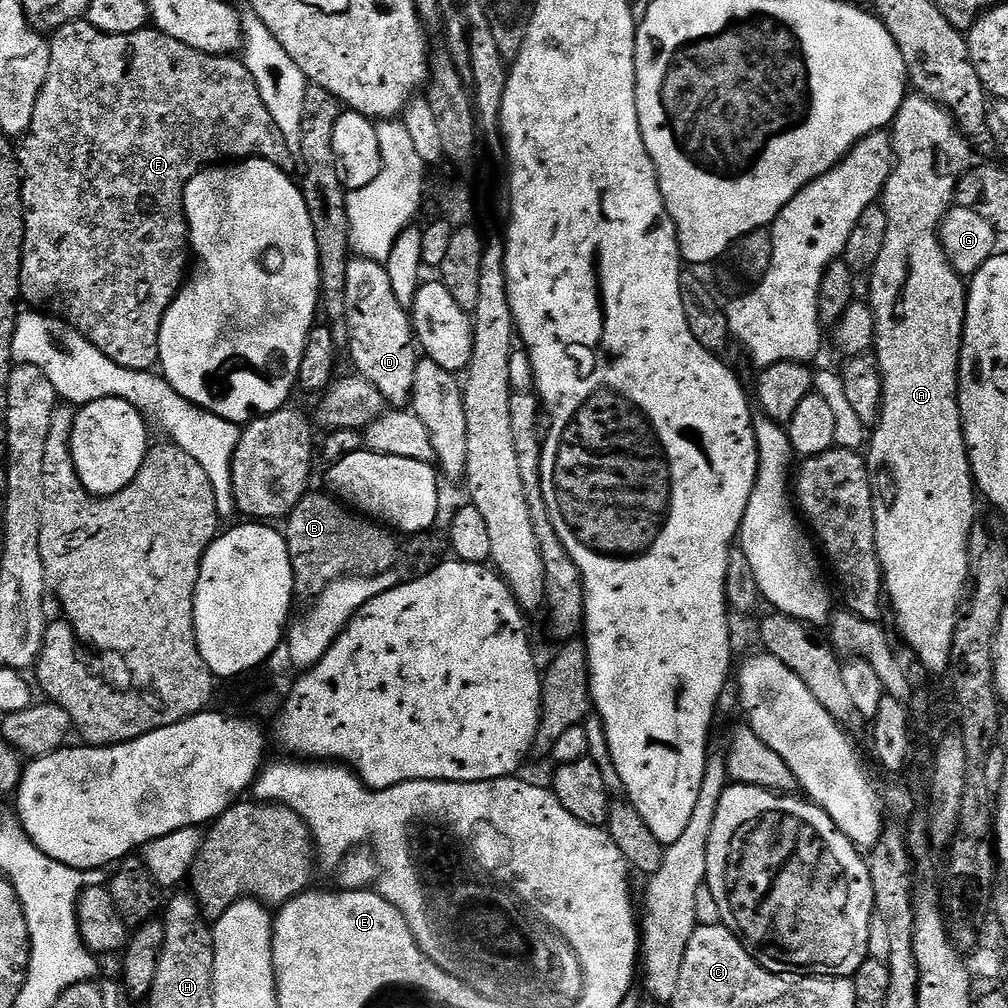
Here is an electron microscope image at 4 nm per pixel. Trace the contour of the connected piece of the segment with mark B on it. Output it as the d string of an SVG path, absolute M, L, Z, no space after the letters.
M303 496L282 528L290 550L296 596L300 598L320 596L325 586L342 576L375 576L393 571L398 564L398 540L396 544L397 537L387 527L353 514L343 503L328 496Z

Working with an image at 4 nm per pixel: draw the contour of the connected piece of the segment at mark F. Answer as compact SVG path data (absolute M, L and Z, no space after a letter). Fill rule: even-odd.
M84 18L56 29L50 43L50 70L38 94L38 102L34 102L34 116L30 118L30 126L15 149L20 174L24 178L22 202L26 222L20 295L27 303L29 300L32 303L29 305L32 306L40 306L43 300L56 295L64 303L64 312L72 323L71 327L90 342L94 342L94 346L98 346L98 350L102 350L106 358L130 370L151 372L160 363L160 331L164 315L180 293L190 268L188 223L184 217L184 191L190 178L194 178L194 174L201 168L217 162L239 162L249 158L265 160L292 174L295 173L295 168L297 171L298 158L290 152L286 139L266 108L266 103L262 102L262 94L258 94L258 86L250 70L244 65L243 59L235 55L211 56L202 50L194 50L194 46L186 46L186 42L178 42L178 38L170 38L157 32L151 26L145 26L130 34L111 36L98 30Z

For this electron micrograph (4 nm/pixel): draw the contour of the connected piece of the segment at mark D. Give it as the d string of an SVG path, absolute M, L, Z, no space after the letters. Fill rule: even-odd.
M349 259L346 270L346 329L352 364L382 394L385 405L400 410L411 401L418 345L409 309L403 308L390 286L390 274L379 260Z

